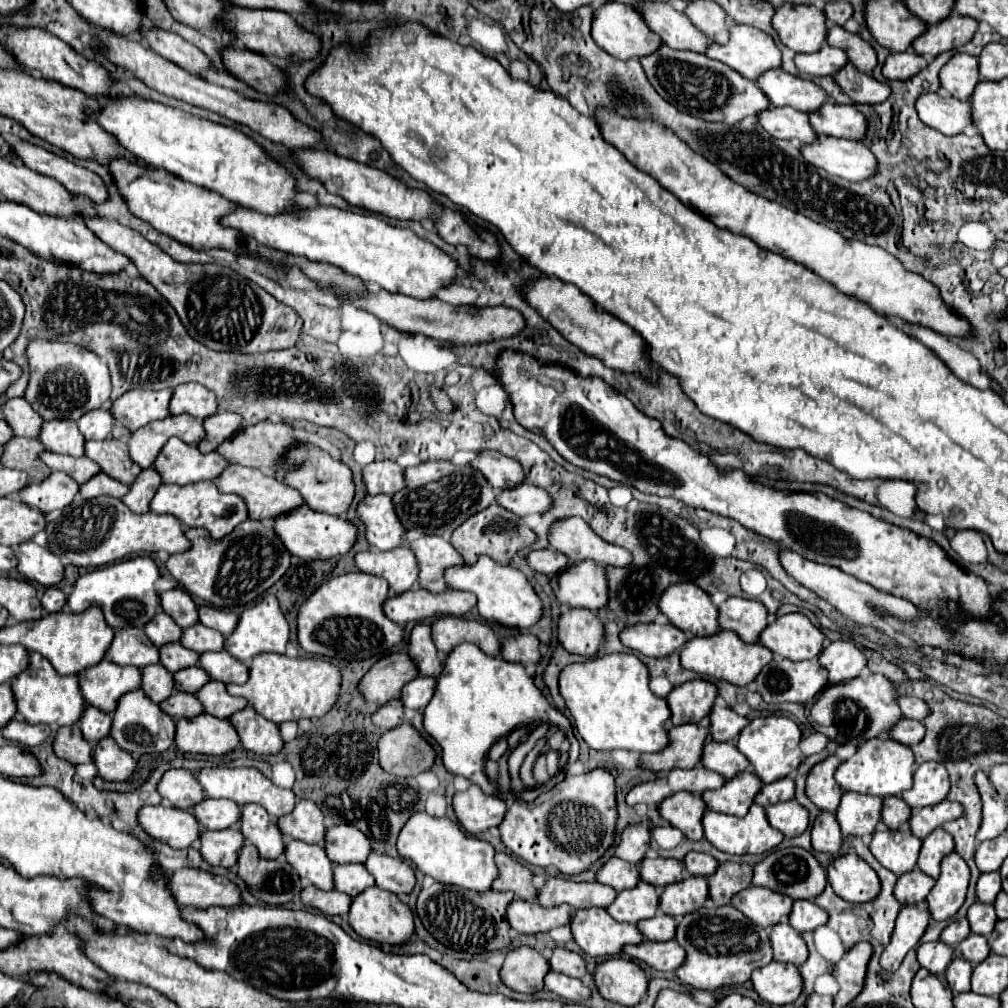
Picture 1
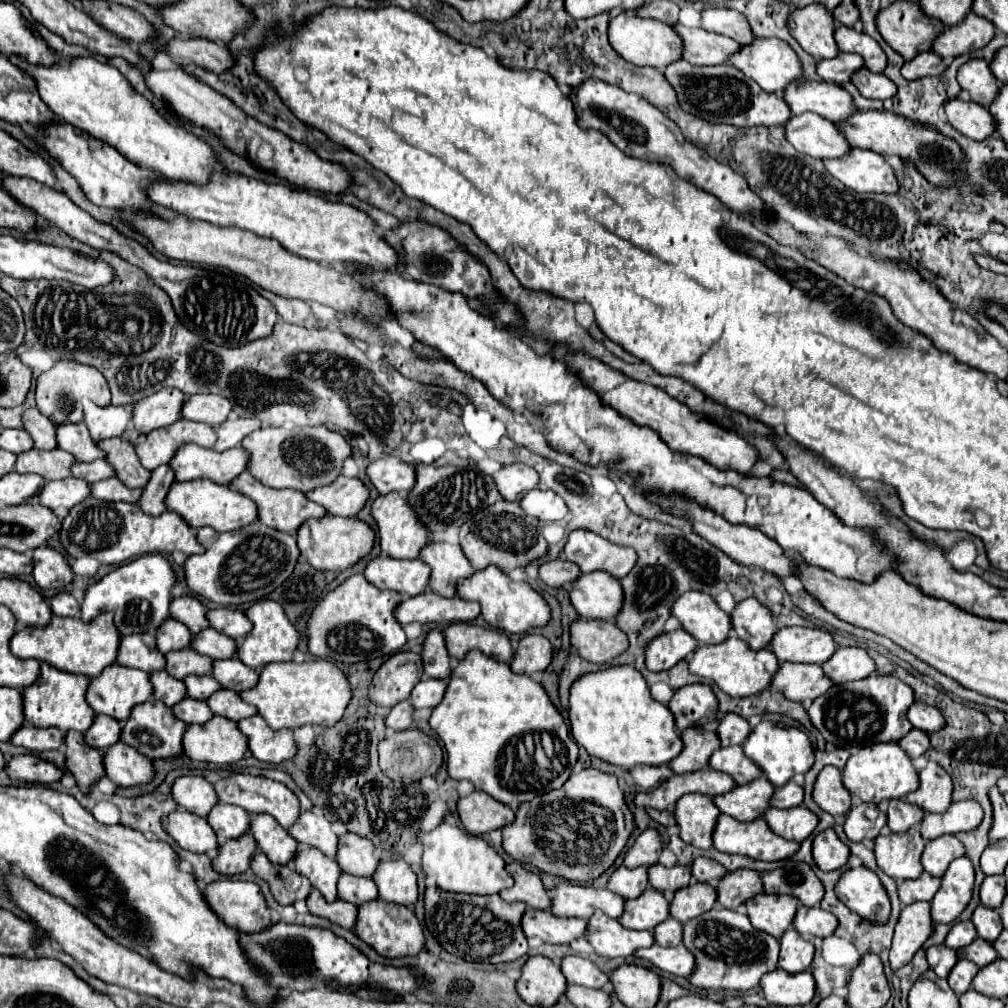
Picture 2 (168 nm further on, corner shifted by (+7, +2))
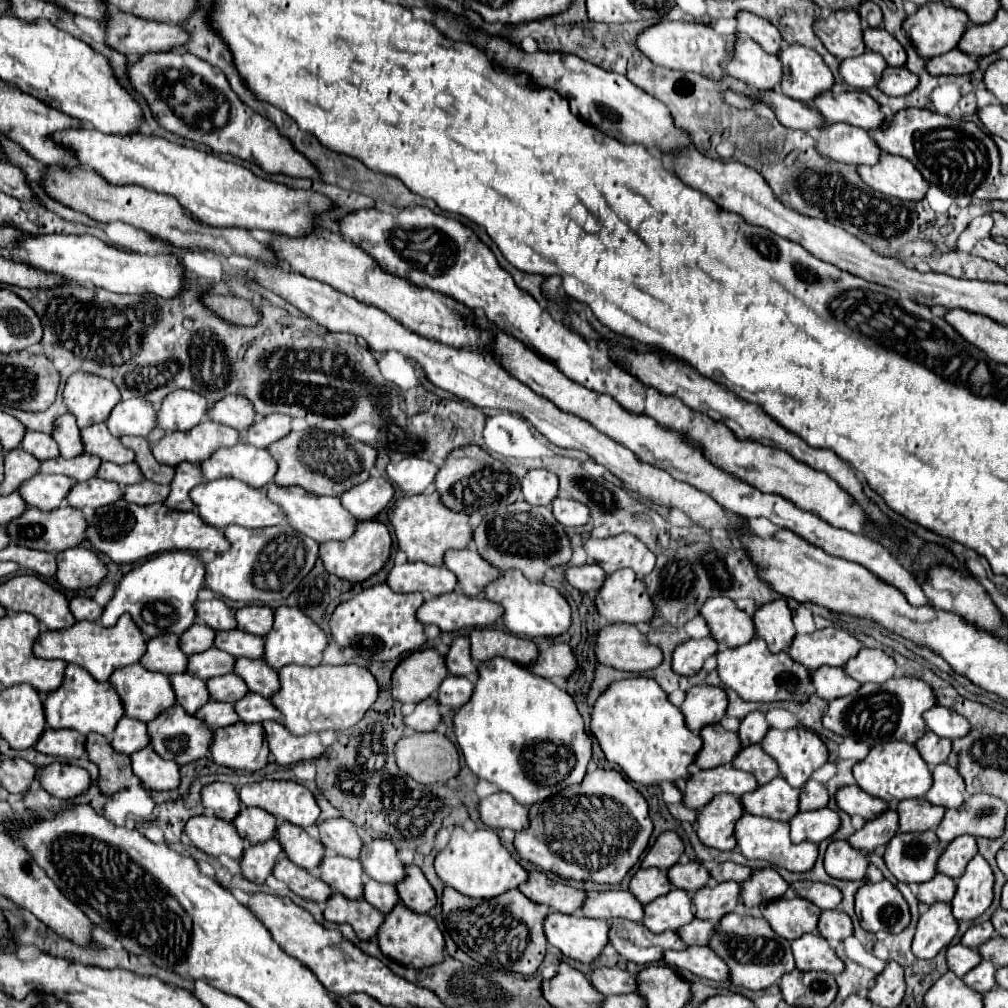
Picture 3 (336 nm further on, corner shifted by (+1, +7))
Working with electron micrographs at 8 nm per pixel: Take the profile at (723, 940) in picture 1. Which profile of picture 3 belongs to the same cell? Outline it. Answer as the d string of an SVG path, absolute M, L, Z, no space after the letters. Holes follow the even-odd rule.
M729 913L719 921L719 927L709 945L731 969L731 983L743 985L747 989L767 989L779 979L795 969L795 959L791 955L791 943L769 927L763 917L741 917L739 913Z

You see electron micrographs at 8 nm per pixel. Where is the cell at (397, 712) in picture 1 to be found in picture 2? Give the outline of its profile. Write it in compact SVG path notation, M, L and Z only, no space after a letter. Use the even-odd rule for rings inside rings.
M403 700L403 702L395 704L391 708L391 712L387 714L387 718L385 718L385 726L389 730L407 730L407 728L411 728L413 726L411 712L413 712L411 700Z

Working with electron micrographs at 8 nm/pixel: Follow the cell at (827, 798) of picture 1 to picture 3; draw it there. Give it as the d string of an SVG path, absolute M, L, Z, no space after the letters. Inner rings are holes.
M853 785L853 787L845 787L841 789L837 795L837 805L849 813L849 815L861 815L863 819L871 821L875 817L879 817L883 811L889 809L889 805L881 799L875 799L871 795L867 795L861 787Z

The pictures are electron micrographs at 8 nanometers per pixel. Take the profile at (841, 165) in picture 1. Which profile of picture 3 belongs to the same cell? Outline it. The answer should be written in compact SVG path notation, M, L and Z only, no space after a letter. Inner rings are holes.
M883 153L877 165L861 165L857 169L871 189L905 201L921 201L929 189L927 181L911 161L889 153Z

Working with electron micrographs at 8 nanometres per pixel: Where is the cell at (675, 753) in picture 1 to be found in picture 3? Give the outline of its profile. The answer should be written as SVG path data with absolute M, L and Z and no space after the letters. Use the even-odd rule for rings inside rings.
M719 723L703 727L701 739L703 739L703 749L699 751L699 757L695 761L701 769L727 765L735 759L735 753L741 751L739 735L723 729Z

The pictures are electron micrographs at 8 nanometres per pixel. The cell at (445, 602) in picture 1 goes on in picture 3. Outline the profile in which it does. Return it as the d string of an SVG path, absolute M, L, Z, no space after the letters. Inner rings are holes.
M445 593L439 597L433 597L429 601L425 601L421 605L421 609L417 611L417 617L421 623L425 625L437 625L441 631L461 631L461 629L475 629L475 627L487 627L493 625L499 617L503 615L503 607L499 607L497 603L491 603L485 597L467 597L463 593Z

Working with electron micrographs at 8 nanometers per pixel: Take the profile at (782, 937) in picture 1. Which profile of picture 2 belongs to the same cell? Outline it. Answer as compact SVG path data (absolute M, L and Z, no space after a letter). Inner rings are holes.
M789 928L789 932L785 932L785 936L779 938L779 944L779 968L787 972L803 972L811 966L815 948L809 940L803 940L793 928Z

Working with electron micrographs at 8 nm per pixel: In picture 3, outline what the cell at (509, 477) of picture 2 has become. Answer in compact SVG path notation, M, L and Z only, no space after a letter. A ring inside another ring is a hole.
M545 469L529 471L521 483L525 501L531 505L551 505L551 501L557 497L557 489L559 489L557 475Z

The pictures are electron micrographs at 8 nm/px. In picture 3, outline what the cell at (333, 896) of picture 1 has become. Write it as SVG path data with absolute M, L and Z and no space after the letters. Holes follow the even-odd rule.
M333 893L325 907L325 919L331 923L349 923L359 939L371 941L377 937L377 931L385 919L383 913L379 913L371 903L365 899L351 901L339 893Z

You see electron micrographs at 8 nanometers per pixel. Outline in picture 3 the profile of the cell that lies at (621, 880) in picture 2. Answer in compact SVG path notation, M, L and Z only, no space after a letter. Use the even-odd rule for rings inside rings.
M639 869L629 885L629 891L643 903L651 903L657 897L667 895L667 891L671 891L673 885L667 877L667 873L663 873L661 869Z

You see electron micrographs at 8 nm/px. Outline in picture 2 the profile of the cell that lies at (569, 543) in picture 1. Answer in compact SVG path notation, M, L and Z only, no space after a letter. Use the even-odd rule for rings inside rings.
M573 530L563 548L565 558L575 562L581 572L605 570L615 578L623 578L637 562L637 554L633 548L611 544L609 540L589 532L589 530Z

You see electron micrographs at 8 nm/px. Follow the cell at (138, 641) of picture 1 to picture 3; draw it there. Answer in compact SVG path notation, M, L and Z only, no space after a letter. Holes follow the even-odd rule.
M159 635L147 643L147 651L141 659L141 665L149 671L165 673L167 677L187 671L187 655L179 649L177 635Z

